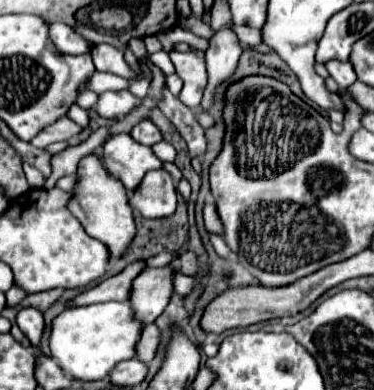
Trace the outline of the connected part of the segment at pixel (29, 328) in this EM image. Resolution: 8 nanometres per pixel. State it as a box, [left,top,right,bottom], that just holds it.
[18,307,44,351]

